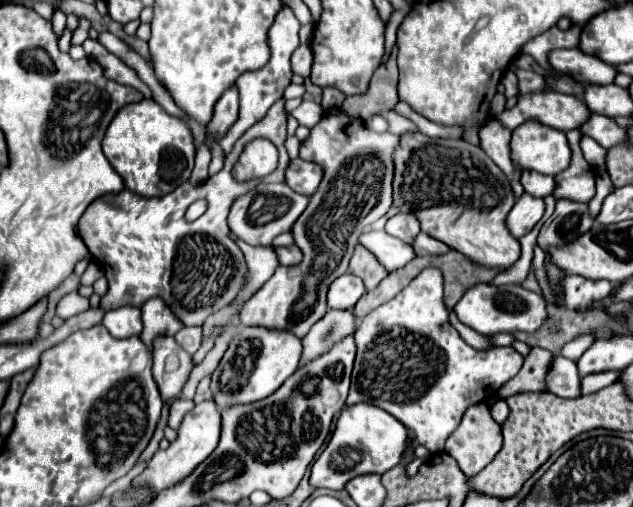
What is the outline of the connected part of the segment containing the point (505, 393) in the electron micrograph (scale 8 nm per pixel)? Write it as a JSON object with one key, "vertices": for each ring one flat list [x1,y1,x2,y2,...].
{"vertices":[[534,346,528,356,524,356,522,370,514,380,508,380,504,386,496,391,498,398,505,399,519,392,542,392,546,391,545,376,548,366,552,362,554,354]]}

